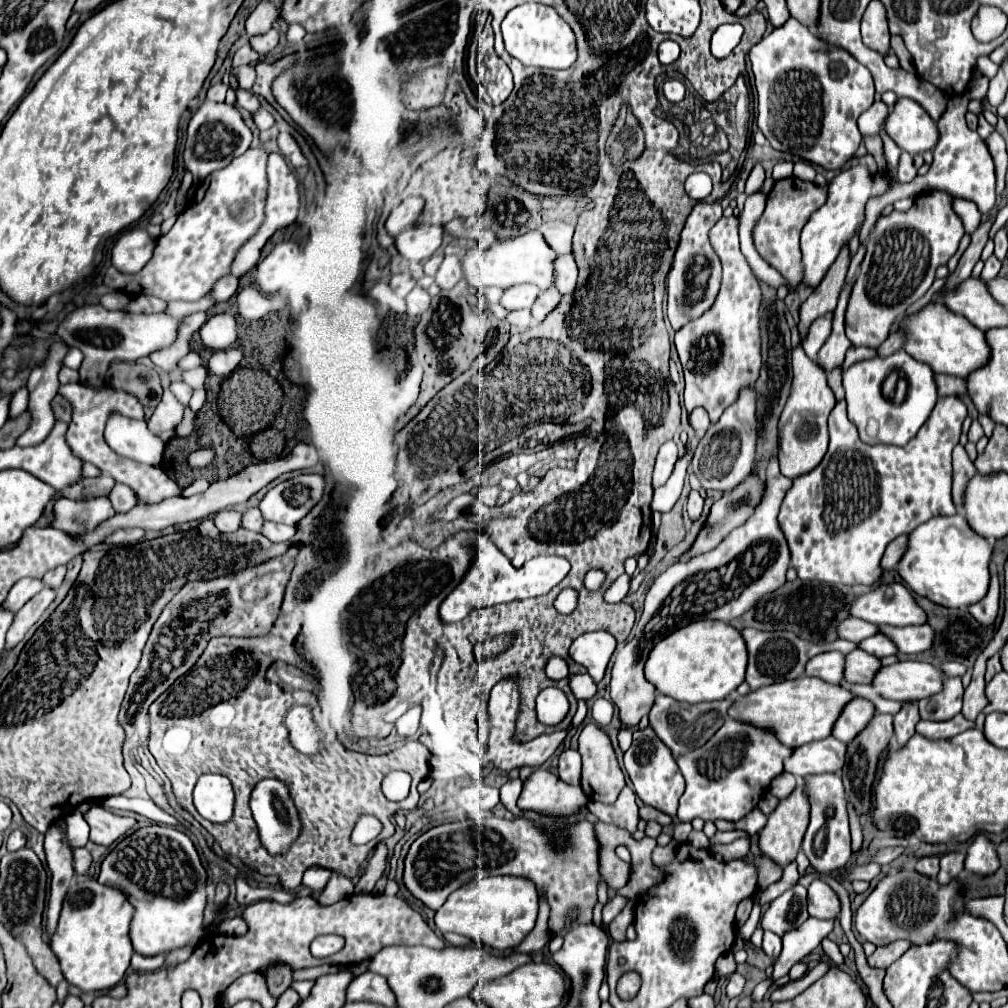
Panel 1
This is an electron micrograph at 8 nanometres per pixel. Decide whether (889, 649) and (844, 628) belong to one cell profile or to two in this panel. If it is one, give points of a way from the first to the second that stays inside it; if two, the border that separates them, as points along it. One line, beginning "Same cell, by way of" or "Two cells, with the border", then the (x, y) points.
Two cells, with the border (859, 643), (860, 641), (870, 638), (871, 636), (876, 636), (880, 631)

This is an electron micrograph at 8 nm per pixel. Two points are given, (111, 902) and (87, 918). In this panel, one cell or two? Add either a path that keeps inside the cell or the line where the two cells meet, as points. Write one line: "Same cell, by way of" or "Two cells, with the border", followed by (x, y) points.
Same cell, by way of (105, 900)

